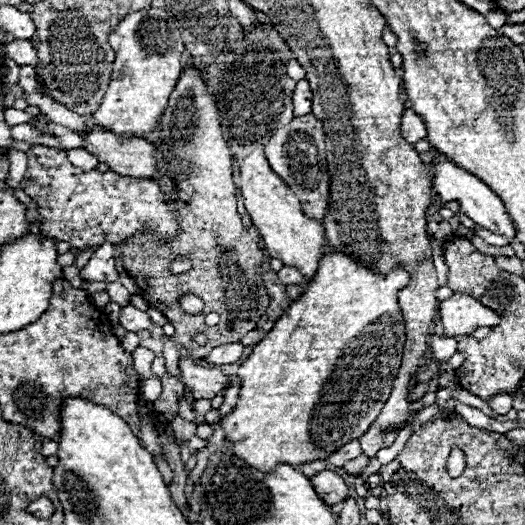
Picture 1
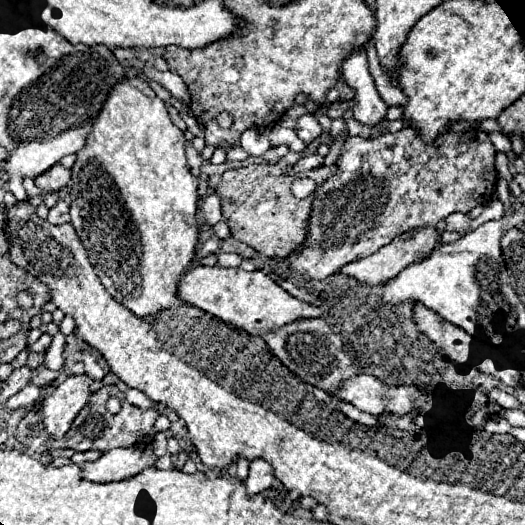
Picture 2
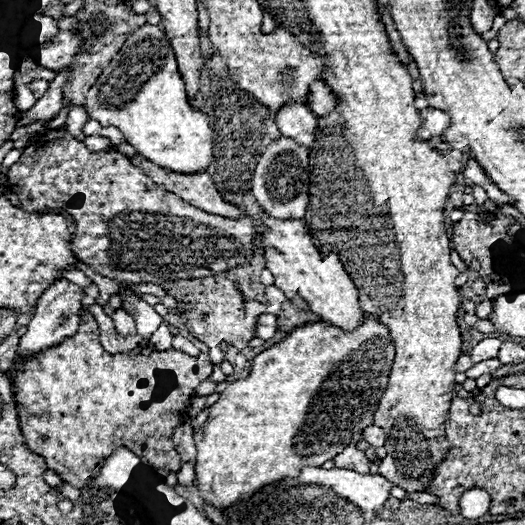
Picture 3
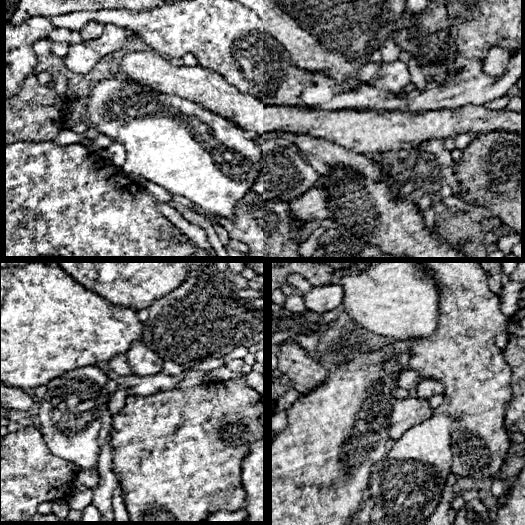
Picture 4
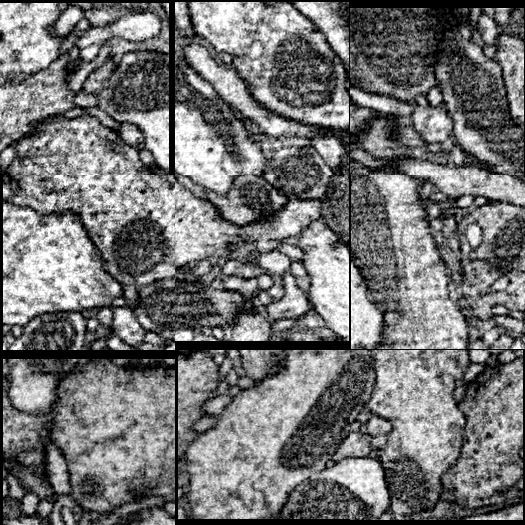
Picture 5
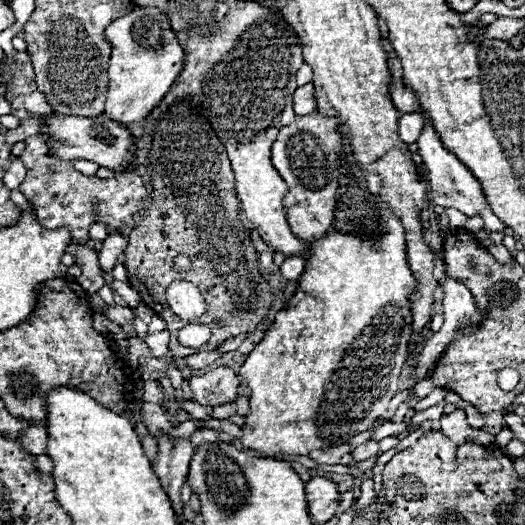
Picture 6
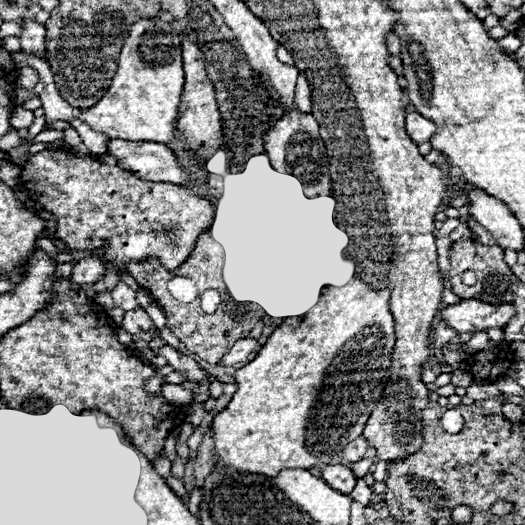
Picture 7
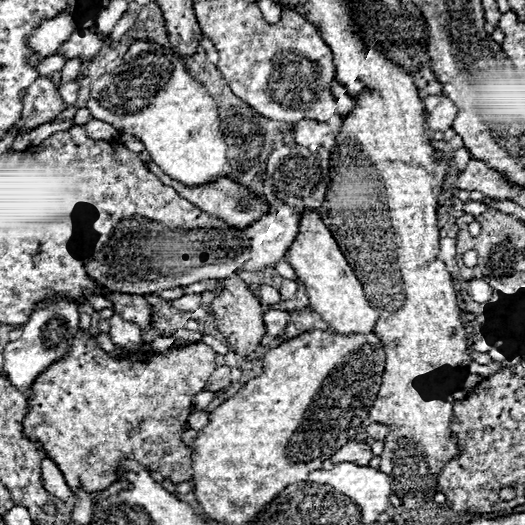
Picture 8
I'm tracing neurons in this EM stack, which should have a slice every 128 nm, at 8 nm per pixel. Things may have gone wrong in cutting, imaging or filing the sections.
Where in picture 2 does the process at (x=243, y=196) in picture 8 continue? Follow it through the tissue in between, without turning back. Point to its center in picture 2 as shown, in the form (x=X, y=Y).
(x=398, y=253)

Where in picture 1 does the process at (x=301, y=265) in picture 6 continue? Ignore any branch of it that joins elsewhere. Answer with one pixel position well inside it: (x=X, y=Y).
(x=289, y=276)

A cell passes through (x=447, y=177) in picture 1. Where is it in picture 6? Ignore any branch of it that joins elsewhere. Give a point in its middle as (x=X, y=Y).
(x=452, y=185)

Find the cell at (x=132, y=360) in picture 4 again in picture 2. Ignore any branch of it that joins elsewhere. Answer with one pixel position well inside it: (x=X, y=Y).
(x=307, y=127)

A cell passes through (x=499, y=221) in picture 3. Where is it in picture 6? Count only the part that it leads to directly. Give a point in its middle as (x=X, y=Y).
(x=470, y=366)

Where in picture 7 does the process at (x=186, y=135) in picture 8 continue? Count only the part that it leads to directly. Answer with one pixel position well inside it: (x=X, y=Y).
(x=143, y=105)

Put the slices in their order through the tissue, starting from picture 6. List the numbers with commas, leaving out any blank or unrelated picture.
6, 1, 7, 2, 3, 8, 5, 4

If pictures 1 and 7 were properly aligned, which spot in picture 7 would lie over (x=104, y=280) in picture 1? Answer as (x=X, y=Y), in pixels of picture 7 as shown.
(x=106, y=279)

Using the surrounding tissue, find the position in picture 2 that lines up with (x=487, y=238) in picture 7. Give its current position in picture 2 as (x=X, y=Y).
(x=131, y=446)

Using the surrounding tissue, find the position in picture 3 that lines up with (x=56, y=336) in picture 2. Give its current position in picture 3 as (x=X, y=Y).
(x=468, y=367)

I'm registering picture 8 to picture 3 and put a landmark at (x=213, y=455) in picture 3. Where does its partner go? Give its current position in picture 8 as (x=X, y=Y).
(x=215, y=458)

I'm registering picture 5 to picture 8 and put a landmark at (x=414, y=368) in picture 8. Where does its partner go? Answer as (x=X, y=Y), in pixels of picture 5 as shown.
(x=409, y=367)

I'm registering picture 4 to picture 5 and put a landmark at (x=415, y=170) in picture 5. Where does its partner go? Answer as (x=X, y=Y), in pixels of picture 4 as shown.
(x=386, y=128)

